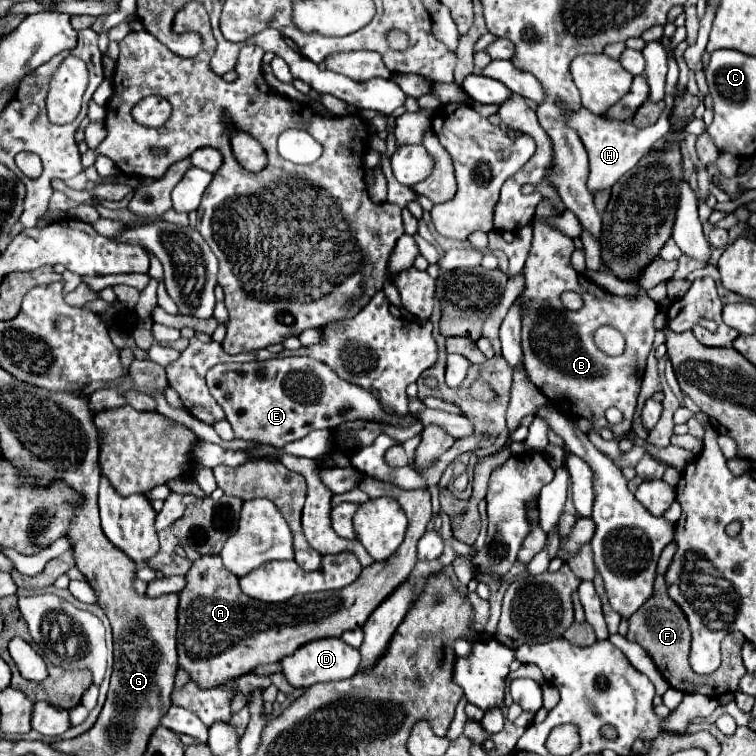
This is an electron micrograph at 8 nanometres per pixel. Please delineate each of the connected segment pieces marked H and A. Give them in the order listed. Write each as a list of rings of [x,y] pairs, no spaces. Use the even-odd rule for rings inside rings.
[[[668,54],[668,72],[665,85],[665,111],[659,117],[657,123],[649,125],[649,127],[633,127],[631,121],[617,121],[617,119],[605,119],[603,115],[593,115],[589,109],[579,107],[579,109],[569,109],[565,103],[561,103],[561,99],[557,99],[557,107],[561,109],[565,123],[569,127],[573,127],[577,131],[577,135],[581,137],[587,155],[589,155],[589,181],[587,187],[589,191],[601,191],[601,189],[611,189],[619,177],[623,177],[623,173],[627,173],[629,169],[633,169],[637,165],[637,161],[653,147],[655,141],[659,141],[661,137],[665,137],[671,129],[669,125],[669,113],[674,105],[674,97],[677,93],[677,83],[679,77],[679,68],[675,58]]]
[[[361,475],[359,489],[373,499],[385,495],[397,499],[407,513],[409,527],[397,553],[393,553],[385,563],[363,567],[361,575],[343,589],[295,595],[285,603],[261,603],[257,599],[249,599],[241,591],[239,579],[225,569],[219,555],[203,555],[193,561],[185,575],[187,585],[183,591],[179,591],[177,653],[179,665],[189,673],[193,681],[197,681],[199,687],[217,687],[227,679],[249,673],[261,663],[281,661],[303,643],[321,637],[341,637],[341,633],[347,629],[363,627],[371,611],[375,611],[375,607],[409,577],[417,563],[417,541],[425,533],[433,515],[429,491],[405,491],[367,475]]]

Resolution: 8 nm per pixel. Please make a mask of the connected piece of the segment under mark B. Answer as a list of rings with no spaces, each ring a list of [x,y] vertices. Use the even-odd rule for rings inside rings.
[[[543,199],[537,205],[535,211],[535,221],[533,221],[533,245],[531,245],[531,253],[527,257],[525,263],[525,307],[523,307],[523,355],[525,355],[525,363],[527,363],[527,375],[529,379],[537,385],[537,389],[549,399],[549,405],[553,405],[555,409],[567,413],[571,419],[589,419],[593,429],[587,433],[589,441],[603,451],[607,457],[611,459],[619,459],[623,455],[623,451],[619,449],[619,439],[613,441],[605,441],[601,439],[599,431],[603,427],[611,429],[615,433],[615,437],[623,437],[629,429],[631,429],[631,421],[635,415],[635,407],[637,407],[637,397],[639,397],[639,389],[641,389],[641,375],[637,375],[637,371],[645,369],[645,361],[647,355],[651,351],[653,345],[653,337],[655,337],[655,315],[659,313],[659,305],[649,299],[647,291],[641,287],[637,291],[637,295],[633,297],[617,297],[611,295],[603,289],[599,289],[595,283],[591,283],[585,275],[577,273],[571,267],[571,253],[573,253],[573,241],[571,237],[563,235],[559,229],[555,229],[553,225],[549,225],[543,219],[551,219],[559,215],[559,211],[553,207],[551,199]],[[563,291],[575,291],[581,295],[583,299],[583,307],[579,311],[567,311],[561,305],[559,295]],[[601,325],[611,325],[615,329],[619,329],[625,337],[625,351],[617,357],[609,357],[605,355],[593,341],[593,333],[601,327]],[[609,407],[617,407],[623,413],[623,423],[619,425],[609,425],[605,419],[605,411]]]

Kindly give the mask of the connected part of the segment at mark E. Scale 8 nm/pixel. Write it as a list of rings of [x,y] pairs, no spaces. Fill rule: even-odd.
[[[273,357],[267,361],[251,361],[251,363],[221,363],[209,369],[207,373],[207,387],[215,401],[223,407],[227,421],[233,427],[233,433],[237,439],[243,441],[253,441],[253,443],[265,443],[273,447],[285,447],[287,443],[305,437],[313,429],[333,429],[339,423],[345,421],[375,421],[375,423],[393,423],[399,427],[409,427],[409,423],[421,423],[423,427],[427,425],[437,425],[443,427],[445,433],[453,437],[465,437],[473,431],[471,423],[455,413],[447,411],[435,411],[435,409],[425,409],[421,415],[389,415],[383,411],[381,403],[375,399],[373,393],[365,391],[363,387],[357,387],[353,383],[343,381],[337,377],[325,363],[315,361],[311,357]]]

